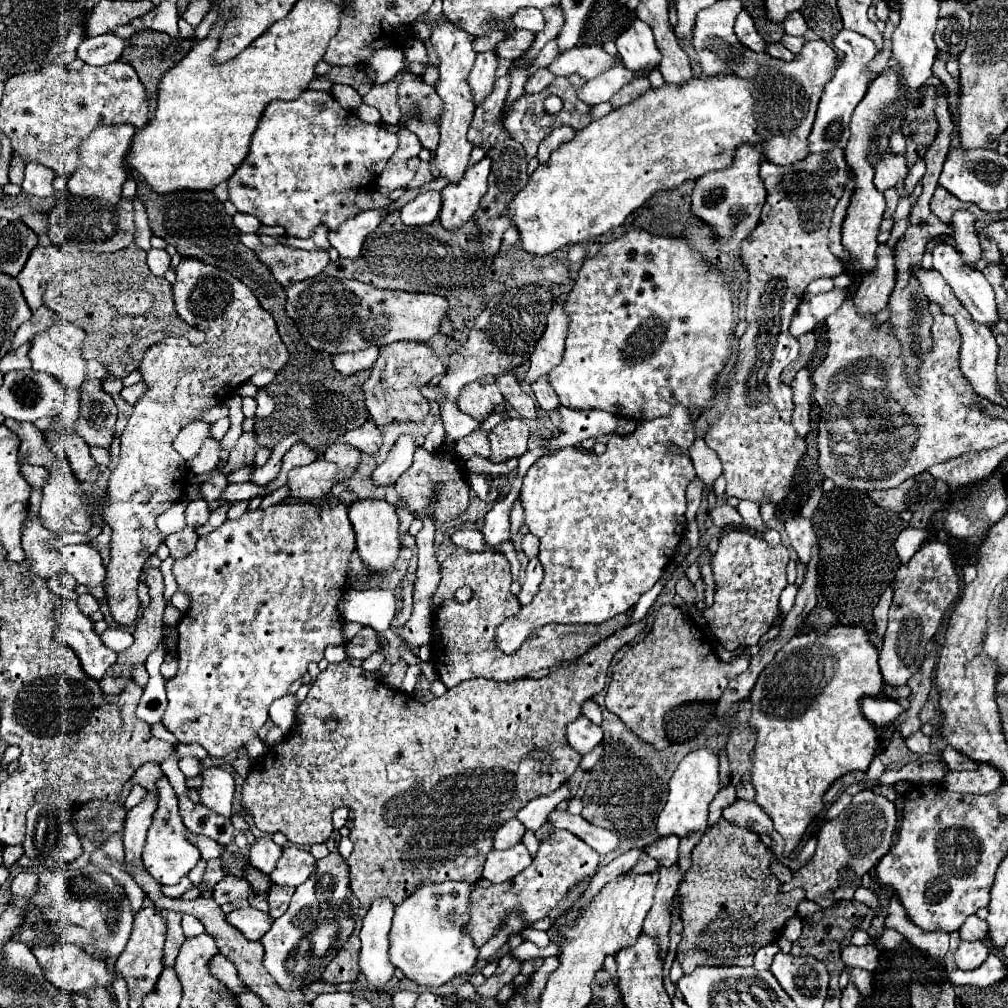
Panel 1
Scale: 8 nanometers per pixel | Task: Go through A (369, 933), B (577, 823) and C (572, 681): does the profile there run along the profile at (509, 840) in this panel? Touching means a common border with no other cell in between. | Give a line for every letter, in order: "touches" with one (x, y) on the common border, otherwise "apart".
A: apart
B: apart
C: touches (498, 829)

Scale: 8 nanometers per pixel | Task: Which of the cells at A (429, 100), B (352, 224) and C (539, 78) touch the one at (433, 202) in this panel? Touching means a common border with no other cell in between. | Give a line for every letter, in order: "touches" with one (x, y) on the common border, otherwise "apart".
A: apart
B: touches (418, 194)
C: apart

